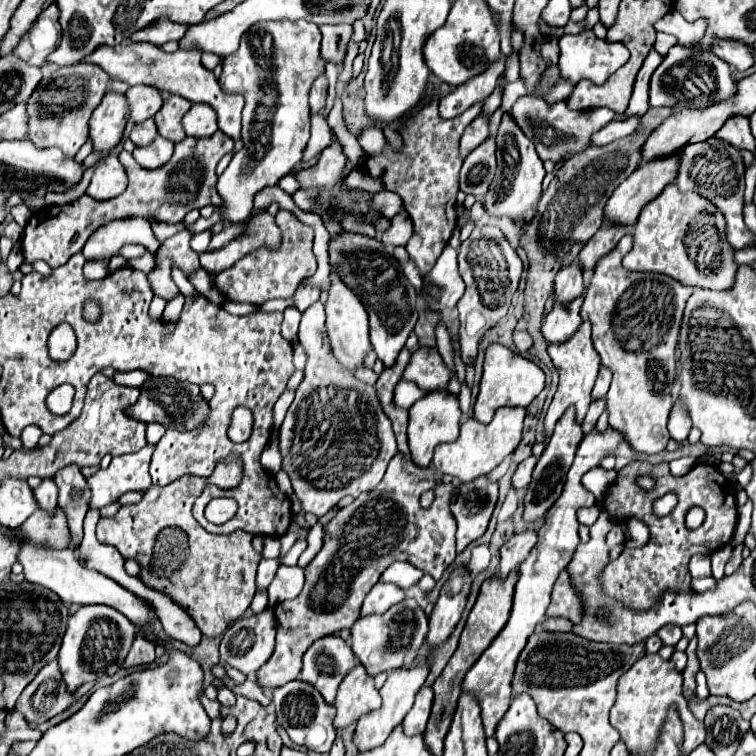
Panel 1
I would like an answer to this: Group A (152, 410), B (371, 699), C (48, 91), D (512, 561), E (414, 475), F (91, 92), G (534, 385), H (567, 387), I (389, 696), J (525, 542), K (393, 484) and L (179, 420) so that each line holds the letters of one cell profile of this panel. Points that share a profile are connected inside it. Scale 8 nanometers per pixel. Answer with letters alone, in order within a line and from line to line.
A L
B
C F
D J
E K
G
H
I

